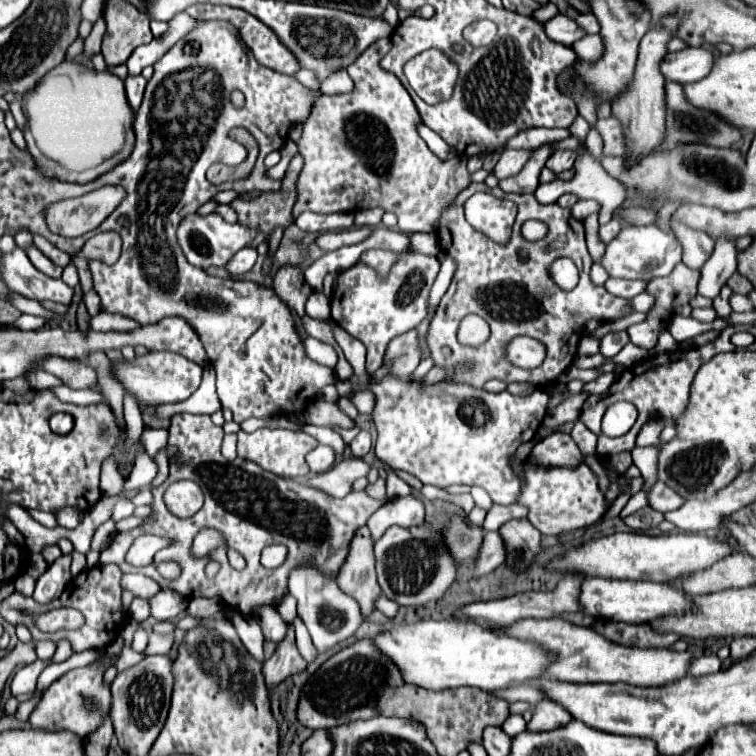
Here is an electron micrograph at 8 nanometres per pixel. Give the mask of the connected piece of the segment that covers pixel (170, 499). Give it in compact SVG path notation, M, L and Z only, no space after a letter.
M173 482L165 496L163 496L167 508L175 514L175 516L189 516L189 514L195 514L197 510L201 510L203 506L203 490L199 484L195 482Z

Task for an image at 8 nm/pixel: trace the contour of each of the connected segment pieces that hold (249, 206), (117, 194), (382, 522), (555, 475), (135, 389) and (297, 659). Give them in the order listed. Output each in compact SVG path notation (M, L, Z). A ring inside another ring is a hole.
M295 156L283 178L281 192L247 192L235 198L229 206L237 212L243 224L253 224L261 228L265 236L271 234L275 226L287 228L291 218L291 208L297 202L297 178L303 170L303 158Z
M103 186L81 198L61 200L47 208L47 226L59 236L83 236L85 232L95 230L123 198L125 190L121 186Z
M405 496L395 498L393 502L387 502L379 510L375 510L367 520L367 528L371 532L371 540L377 542L389 526L397 524L403 528L411 528L421 524L421 520L423 520L423 502L417 496Z
M523 464L523 482L521 482L521 500L519 504L525 504L529 508L529 514L535 514L531 518L531 524L545 536L557 536L562 532L581 529L597 520L605 514L605 498L597 488L597 478L589 470L587 464L581 464L581 468L533 468L531 464Z
M149 352L147 356L137 356L133 362L123 362L115 368L115 376L139 404L155 406L187 400L201 384L203 367L171 352Z
M289 626L287 638L279 644L275 654L269 660L265 660L265 664L263 664L263 676L265 676L265 684L267 684L269 694L285 678L289 678L293 674L299 674L305 668L307 668L307 662L297 652L295 636L293 636L293 626Z

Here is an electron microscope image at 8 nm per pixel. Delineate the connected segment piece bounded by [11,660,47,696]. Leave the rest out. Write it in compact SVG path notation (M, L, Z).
M35 660L31 666L23 666L21 670L17 670L17 674L11 680L11 694L21 696L21 694L35 692L35 684L41 670L45 668L45 662L47 660Z

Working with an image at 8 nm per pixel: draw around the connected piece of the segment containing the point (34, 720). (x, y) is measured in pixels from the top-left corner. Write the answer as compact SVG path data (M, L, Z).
M85 666L67 672L59 680L55 680L45 692L41 702L37 704L33 716L29 716L31 728L39 730L71 730L81 738L87 738L99 724L101 718L111 708L111 692L103 684L103 672L95 666Z

